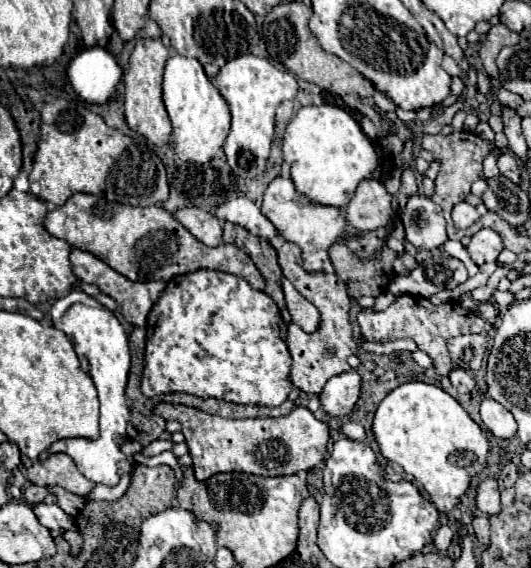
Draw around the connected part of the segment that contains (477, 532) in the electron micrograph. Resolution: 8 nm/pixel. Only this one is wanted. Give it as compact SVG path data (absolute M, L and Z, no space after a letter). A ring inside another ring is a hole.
M480 514L480 516L474 516L472 518L472 528L474 528L474 536L478 538L480 544L488 546L490 544L490 522L488 522L488 516L486 514Z

